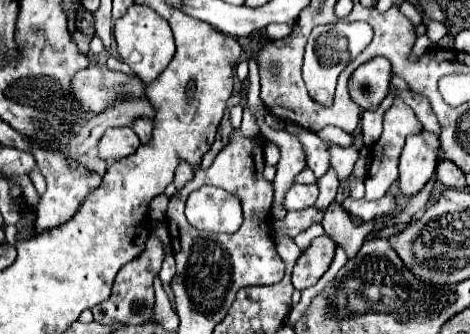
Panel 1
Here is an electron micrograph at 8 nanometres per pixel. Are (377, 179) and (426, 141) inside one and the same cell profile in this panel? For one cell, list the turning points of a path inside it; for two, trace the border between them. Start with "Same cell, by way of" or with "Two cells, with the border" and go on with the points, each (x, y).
Two cells, with the border (397, 180), (399, 178), (399, 157), (401, 156), (406, 138), (409, 135), (420, 133), (423, 129)

